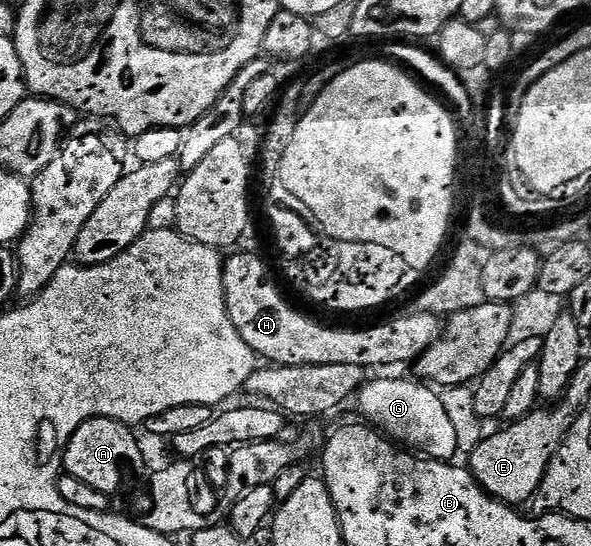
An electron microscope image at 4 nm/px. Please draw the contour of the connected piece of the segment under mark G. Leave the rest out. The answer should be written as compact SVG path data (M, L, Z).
M377 378L374 382L373 379L366 381L355 398L355 403L365 417L362 419L402 447L412 448L431 459L456 459L453 457L459 454L457 433L445 407L444 397L432 385L410 378Z

